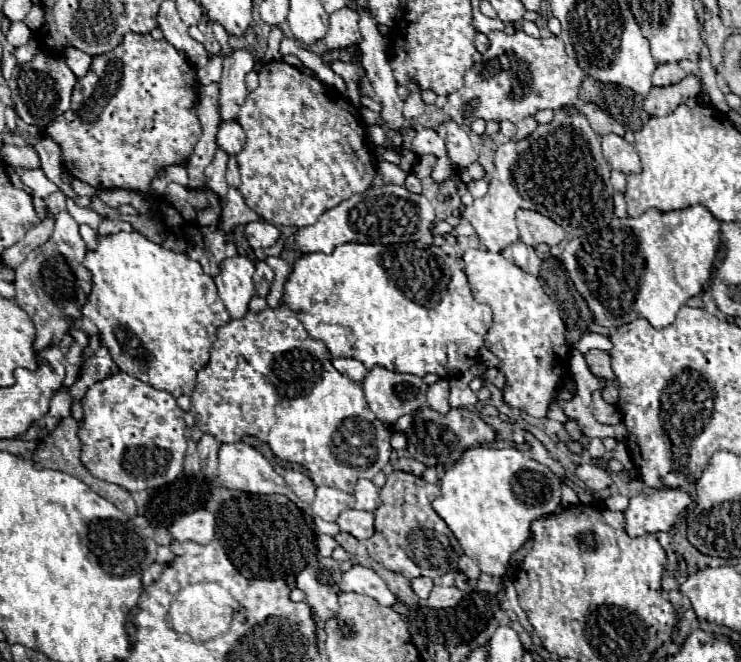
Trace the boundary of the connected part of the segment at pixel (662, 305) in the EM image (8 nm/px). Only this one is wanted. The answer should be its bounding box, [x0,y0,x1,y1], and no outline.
[562,204,720,328]

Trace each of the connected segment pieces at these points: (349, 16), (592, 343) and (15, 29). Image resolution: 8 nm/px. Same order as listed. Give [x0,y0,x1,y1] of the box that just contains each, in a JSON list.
[[324,8,362,50],[576,332,612,352],[6,22,32,48]]

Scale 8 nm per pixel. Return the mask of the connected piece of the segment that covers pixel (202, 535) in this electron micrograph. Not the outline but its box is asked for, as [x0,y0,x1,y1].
[170,508,214,544]

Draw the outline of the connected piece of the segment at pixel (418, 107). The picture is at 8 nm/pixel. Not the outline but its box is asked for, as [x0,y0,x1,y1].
[404,80,426,118]

